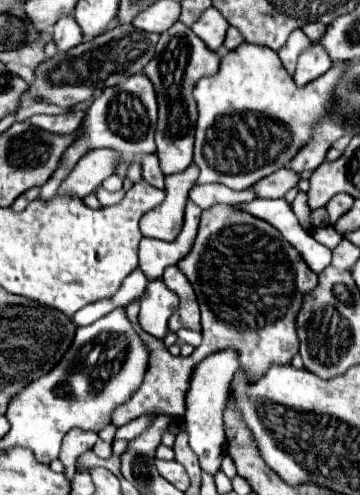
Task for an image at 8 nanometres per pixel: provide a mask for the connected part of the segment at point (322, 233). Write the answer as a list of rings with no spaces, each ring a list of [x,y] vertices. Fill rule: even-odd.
[[[332,225],[316,229],[312,235],[314,235],[314,239],[316,239],[316,241],[320,241],[322,245],[326,245],[326,247],[330,247],[330,249],[334,249],[334,247],[342,241],[342,235],[340,235],[340,233],[336,233],[336,229],[334,229]]]

